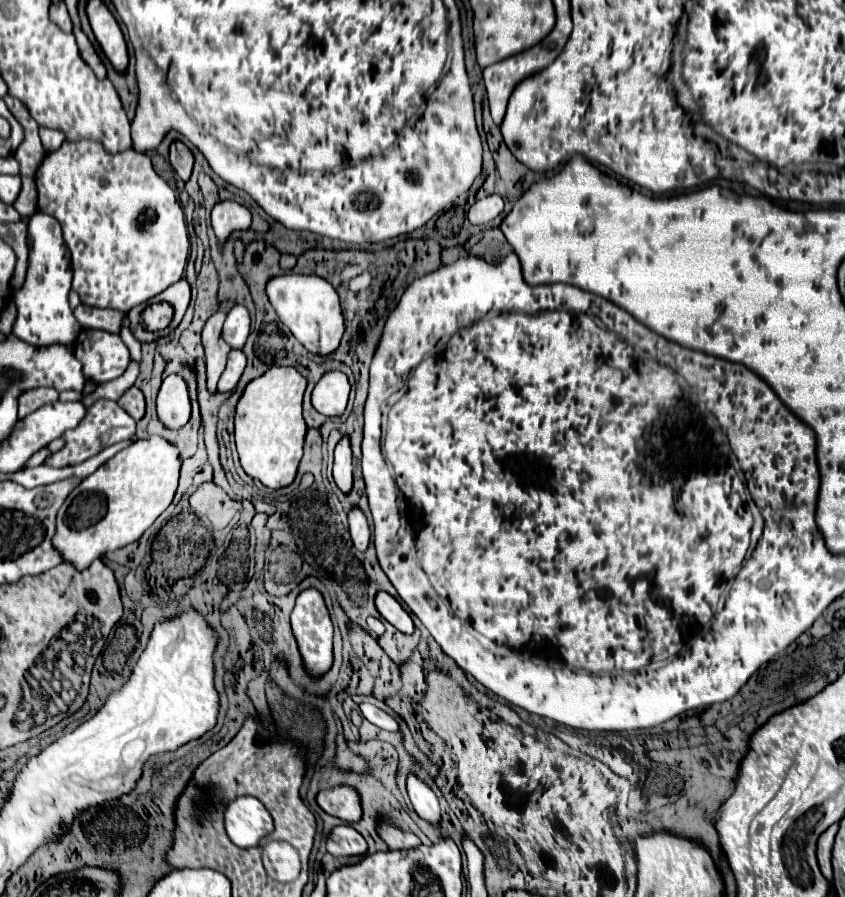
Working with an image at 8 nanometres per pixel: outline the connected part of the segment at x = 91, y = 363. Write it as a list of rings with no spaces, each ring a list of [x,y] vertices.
[[[82,329],[76,339],[76,359],[82,363],[82,373],[88,381],[100,385],[120,377],[130,365],[130,353],[118,333],[108,333],[102,329]]]

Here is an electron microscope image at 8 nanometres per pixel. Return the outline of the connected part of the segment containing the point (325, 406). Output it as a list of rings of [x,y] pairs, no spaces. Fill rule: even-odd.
[[[334,369],[326,371],[312,391],[312,405],[326,417],[336,417],[346,411],[350,395],[350,381],[346,373]]]

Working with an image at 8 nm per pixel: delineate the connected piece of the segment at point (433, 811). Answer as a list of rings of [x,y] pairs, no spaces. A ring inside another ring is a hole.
[[[410,775],[408,777],[408,795],[414,805],[414,811],[424,821],[438,827],[440,825],[440,805],[438,805],[434,791],[424,781],[420,781],[416,775]]]

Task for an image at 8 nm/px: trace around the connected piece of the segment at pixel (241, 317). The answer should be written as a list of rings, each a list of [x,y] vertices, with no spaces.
[[[234,305],[224,321],[222,339],[234,349],[242,349],[246,339],[248,339],[248,333],[250,333],[248,309],[244,305]]]

